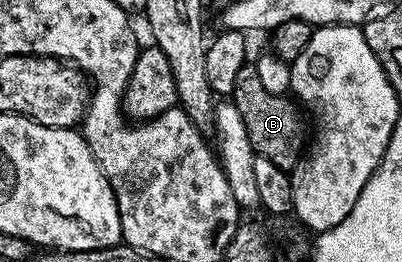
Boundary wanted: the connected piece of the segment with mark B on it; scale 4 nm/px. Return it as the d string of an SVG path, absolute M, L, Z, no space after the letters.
M246 64L235 72L235 88L231 95L235 108L239 108L239 116L243 116L243 125L247 127L247 140L251 140L251 148L258 158L271 160L278 168L292 171L301 161L307 146L307 130L301 119L302 111L292 97L275 92L267 92L259 80L256 65Z

